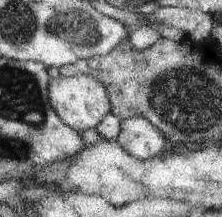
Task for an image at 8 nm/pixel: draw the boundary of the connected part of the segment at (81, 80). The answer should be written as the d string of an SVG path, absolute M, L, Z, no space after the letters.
M88 75L60 77L51 79L48 87L48 96L55 113L77 133L97 127L97 124L110 114L111 102L105 86Z

